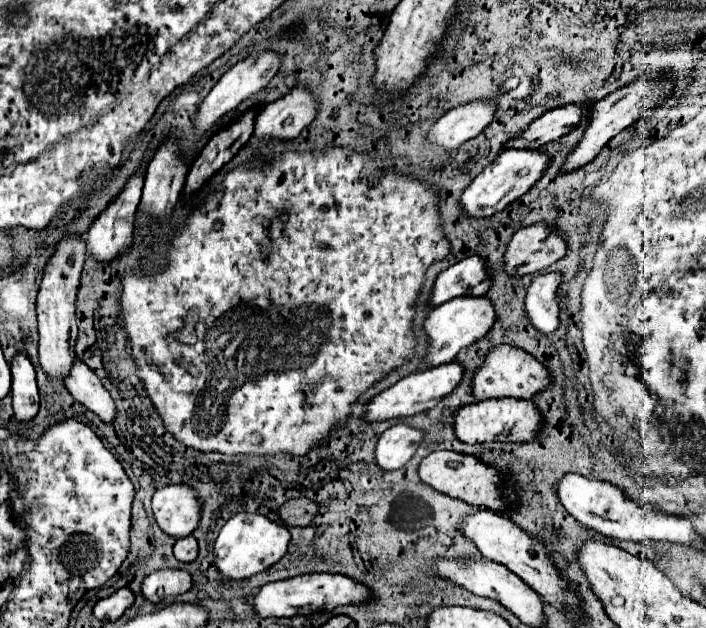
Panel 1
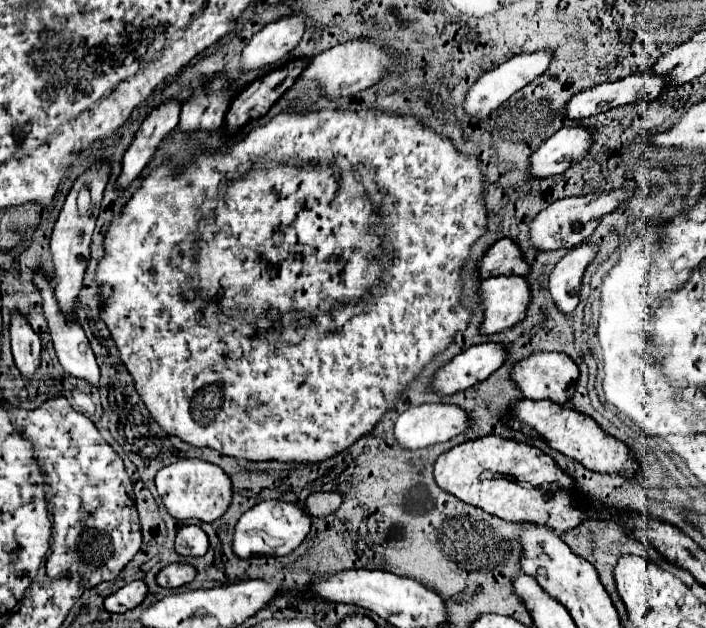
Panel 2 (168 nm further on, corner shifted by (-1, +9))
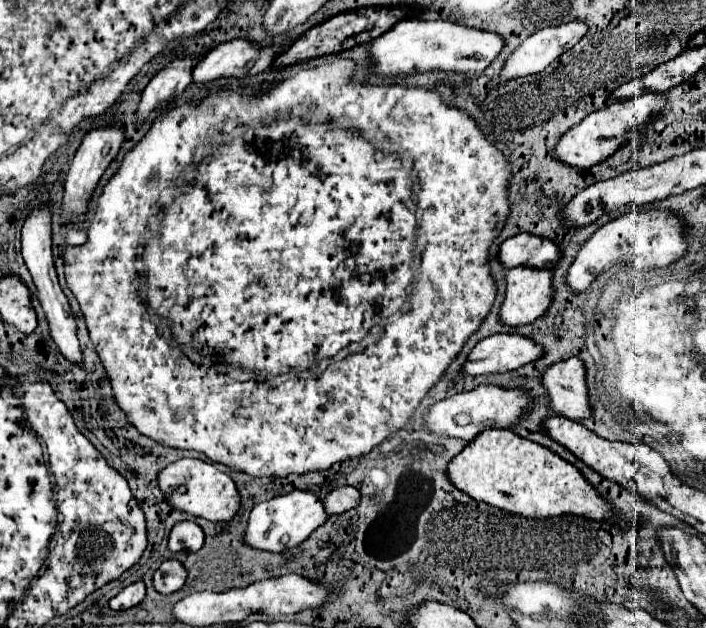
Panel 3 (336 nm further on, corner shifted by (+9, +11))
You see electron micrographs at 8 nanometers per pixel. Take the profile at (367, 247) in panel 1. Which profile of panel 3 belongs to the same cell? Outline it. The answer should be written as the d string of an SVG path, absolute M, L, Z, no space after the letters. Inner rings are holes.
M336 59L336 61L332 61L332 63L326 63L326 65L320 65L320 67L310 67L310 69L302 69L302 71L298 71L298 73L296 73L296 75L294 75L294 77L288 77L288 79L284 79L284 81L282 81L282 83L280 83L280 85L278 85L278 87L274 87L274 89L272 89L272 93L265 93L265 94L264 94L264 93L263 93L263 94L262 94L262 95L261 95L261 96L256 96L256 95L255 95L255 89L253 89L253 88L251 88L251 87L247 87L247 88L245 88L245 89L244 89L244 91L242 91L242 89L236 89L236 91L228 91L228 93L214 93L214 95L210 95L210 97L206 97L206 98L204 98L204 99L203 99L203 100L201 100L201 101L200 101L200 102L193 102L193 101L189 101L189 102L188 102L188 103L187 103L187 104L185 104L185 105L184 105L184 107L176 107L176 109L172 109L172 111L168 111L168 113L166 113L166 115L162 115L162 117L158 117L158 119L156 119L156 121L154 121L154 123L152 123L152 129L150 129L150 131L148 131L148 133L146 133L146 135L144 135L144 137L142 137L142 139L140 139L140 143L138 143L138 145L136 145L136 147L134 147L134 149L132 149L132 151L130 151L130 153L128 153L128 155L126 155L126 157L124 157L124 161L122 161L122 165L120 165L120 169L118 169L118 173L116 173L116 175L114 175L114 177L112 177L112 179L110 179L110 181L108 181L108 183L106 183L106 187L104 187L104 191L102 191L102 195L100 195L100 197L98 197L98 207L96 207L96 217L94 217L94 221L92 221L92 225L90 225L90 229L88 229L88 241L86 241L86 243L84 243L84 245L82 245L82 247L72 247L72 249L68 249L68 251L66 251L66 255L64 255L64 261L66 261L66 283L68 283L68 287L70 287L70 291L72 291L72 293L74 293L74 297L76 297L76 299L78 299L78 303L80 303L80 309L82 309L82 315L84 315L84 319L86 319L86 327L88 327L88 331L90 331L90 339L92 339L92 343L94 343L94 347L96 347L96 353L98 353L98 355L100 355L100 359L102 359L102 365L104 365L104 369L106 369L106 373L108 373L108 377L110 377L110 383L112 383L112 393L114 393L114 399L116 399L116 403L118 403L118 405L120 405L120 409L122 409L122 411L126 411L126 415L128 415L128 421L130 421L130 423L132 423L132 425L134 425L134 427L136 427L136 429L138 429L138 431L140 431L140 433L142 433L142 435L146 435L146 437L150 437L150 439L154 439L154 441L162 441L162 443L164 443L164 445L168 445L168 447L178 447L178 449L194 449L194 451L200 451L200 453L206 453L206 455L208 455L208 457L210 457L210 459L212 459L212 461L216 461L216 463L222 463L222 465L226 465L226 467L230 467L230 469L240 469L240 471L244 471L244 473L248 473L248 475L252 475L252 477L286 477L286 475L290 475L290 473L308 473L308 471L322 471L322 469L328 469L328 467L330 467L330 465L334 465L334 463L338 463L338 461L344 461L344 459L352 459L352 457L360 457L360 455L364 455L364 453L368 453L368 451L370 451L370 449L372 449L372 447L376 447L376 445L378 445L378 443L382 443L382 441L384 441L384 439L388 439L388 437L392 437L392 435L394 435L394 433L396 433L396 431L398 431L398 429L400 429L400 427L404 427L404 425L406 425L406 421L408 421L408 419L410 419L410 415L412 415L412 411L414 411L414 409L416 409L416 407L418 407L418 403L420 403L420 401L422 401L422 399L424 399L424 395L426 395L426 393L428 393L428 389L430 389L430 387L432 387L432 385L434 385L434 383L436 383L436 381L438 381L438 379L440 379L440 377L442 377L442 373L444 373L444 371L446 371L446 367L448 367L448 365L450 365L450 361L452 361L452 359L454 359L454 357L456 357L456 355L458 355L458 353L460 353L460 349L462 349L462 345L464 345L464 341L466 341L466 339L468 339L468 337L470 337L470 335L472 335L472 333L474 333L474 331L476 331L476 329L478 329L478 327L480 327L480 323L482 323L482 321L484 321L484 317L486 317L486 315L488 315L488 311L490 311L490 307L492 307L492 303L494 303L494 293L496 293L496 289L494 289L494 279L492 279L492 277L490 277L490 269L488 269L488 267L486 267L486 261L488 261L488 255L486 255L486 253L488 253L488 247L490 247L490 243L492 243L492 239L494 239L494 237L496 237L496 235L498 235L498 233L500 233L500 225L502 225L502 223L504 223L504 217L506 217L506 215L508 215L508 209L510 209L510 203L508 203L508 197L506 197L506 193L508 193L508 179L510 179L510 165L508 165L508 161L506 161L506 157L504 157L504 155L502 155L502 153L500 153L500 151L498 151L498 149L496 149L496 147L494 147L494 145L492 145L492 143L490 143L490 141L486 141L486 139L484 139L484 135L482 135L482 131L480 131L480 129L478 129L478 125L476 125L476 123L474 123L474 121L472 121L472 119L470 119L470 117L468 117L468 115L466 115L466 113L462 113L462 111L460 111L460 109L454 109L454 107L448 107L448 105L444 105L444 103L442 103L442 101L440 101L440 95L438 95L438 93L434 93L434 91L426 91L426 89L422 89L422 87L412 87L412 89L406 89L406 87L398 87L398 85L392 85L392 87L376 87L376 85L360 85L360 83L356 83L356 81L352 81L352 79L350 79L350 75L352 75L352 69L354 69L354 63L352 63L352 61L348 61L348 59ZM278 115L282 115L282 116L278 116ZM286 115L292 115L292 117L294 117L294 115L298 115L298 117L302 117L302 118L303 118L303 119L304 119L304 120L305 120L305 121L306 121L306 122L307 122L307 123L309 123L309 126L313 126L313 125L316 125L316 127L308 127L308 125L306 125L306 123L304 123L304 121L300 121L300 119L280 119L280 118L281 118L281 117L283 117L283 116L286 116ZM276 117L277 117L277 118L276 118ZM313 117L316 117L316 119L312 119L312 118L313 118ZM274 119L276 119L276 120L277 120L277 119L278 119L278 121L274 121ZM279 119L280 119L280 121L279 121ZM270 121L272 121L272 123L270 123ZM264 123L270 123L270 125L264 125ZM320 123L330 123L330 125L338 125L338 127L350 127L350 129L352 129L352 131L346 131L346 129L338 129L338 127L334 127L334 129L326 129L326 127L324 127L324 125L318 125L318 124L320 124ZM245 125L248 125L248 127L247 127L247 126L245 126ZM252 125L258 125L258 126L252 126ZM317 125L318 125L318 127L317 127ZM217 127L218 127L218 128L217 128ZM354 131L366 131L366 133L382 133L382 137L384 137L384 139L386 139L386 145L390 145L390 147L392 147L392 149L388 149L388 153L390 153L390 155L394 155L394 157L384 157L384 153L380 153L380 151L378 151L378 149L376 149L376 147L374 147L374 145L372 145L372 143L368 143L368 141L366 141L366 139L364 139L364 137L360 137L360 135L358 135L358 133L354 133ZM230 140L232 140L232 141L230 141ZM223 142L228 142L228 143L223 143ZM221 143L222 143L222 145L219 145L219 144L221 144ZM216 145L218 145L218 147L216 147L216 149L212 149L212 157L208 157L208 159L204 159L204 158L205 158L205 157L206 157L206 156L207 156L207 155L208 155L208 154L207 154L207 152L208 152L208 150L209 150L209 149L210 149L210 148L212 148L212 147L213 147L213 146L216 146ZM194 153L195 153L195 155L194 155ZM396 157L398 157L398 159L406 159L406 157L410 157L410 159L416 159L416 163L414 163L414 171L415 171L415 172L416 172L416 179L415 179L415 180L414 180L414 183L413 183L413 191L414 191L414 199L415 199L415 200L416 200L416 205L417 205L417 207L418 207L418 213L417 213L417 214L418 214L418 220L419 220L419 221L418 221L418 222L419 222L419 225L418 225L418 233L424 233L424 235L426 235L426 245L424 245L424 251L422 251L422 265L420 265L420 273L418 273L418 275L416 275L416 277L414 277L414 281L412 281L412 271L410 271L410 265L412 265L412 261L414 261L414 253L412 253L412 237L414 237L414 233L416 233L416 217L414 217L414 213L416 213L416 205L414 205L414 203L412 203L412 199L410 199L410 195L412 195L412 193L410 193L410 187L412 187L412 179L410 179L410 177L408 177L408 173L406 173L406 171L402 171L402 167L400 167L400 161L396 161ZM203 159L204 159L204 161L202 161L202 160L203 160ZM201 161L202 161L202 163L200 163L200 162L201 162ZM199 163L200 163L200 165L199 165ZM192 165L193 165L193 167L192 167ZM190 167L192 167L192 168L190 168ZM188 169L189 169L189 170L188 170ZM191 170L192 170L192 171L191 171ZM189 172L190 172L190 173L189 173ZM186 173L188 173L188 177L186 177L186 179L184 179L184 177L185 177L185 174L186 174ZM174 185L177 185L177 186L179 186L179 187L180 187L180 188L179 188L179 189L177 189L177 190L176 190L176 192L175 192L175 193L174 193L174 195L173 195L173 201L172 201L172 203L170 203L170 205L166 205L166 207L164 207L164 221L162 221L162 229L160 229L160 233L158 233L158 235L156 235L156 237L152 237L152 241L148 241L148 245L146 245L146 249L144 249L144 261L146 261L146 269L148 269L148 271L146 271L146 283L148 283L148 301L150 301L150 305L152 305L152 307L154 307L154 309L156 309L156 311L158 311L158 313L160 313L160 315L162 315L162 317L166 317L166 321L170 321L170 323L168 323L168 325L170 325L170 327L172 327L172 335L174 335L174 339L178 339L178 341L180 341L180 343L186 343L186 345L188 345L188 347L190 347L190 349L200 349L200 351L202 351L202 355L208 355L208 353L210 353L210 351L216 351L216 353L220 353L220 355L222 355L222 357L220 357L220 361L228 361L228 363L232 363L232 365L242 365L242 367L246 367L246 369L254 369L254 371L258 371L258 377L264 377L264 379L266 379L266 377L270 377L270 375L278 375L278 373L284 373L284 371L288 371L288 369L292 369L292 367L302 367L302 369L312 369L312 367L314 367L314 365L316 365L316 363L318 363L318 361L322 361L322 359L324 359L324 357L332 357L332 355L336 355L336 353L338 353L338 351L340 351L340 349L342 349L342 347L346 347L346 345L348 345L348 343L352 343L352 341L360 341L360 339L362 339L362 337L364 337L364 335L366 335L366 333L368 333L368 331L370 331L370 327L374 327L374 325L376 325L376 319L378 319L378 315L380 315L380 317L386 317L386 315L388 315L388 313L390 313L390 311L392 311L392 307L388 307L388 305L392 305L392 303L398 303L398 307L400 307L400 305L402 305L402 303L404 303L404 295L406 295L406 293L408 293L408 285L410 285L410 281L412 281L412 291L410 291L410 295L408 295L408 301L410 301L410 311L408 311L408 313L404 313L404 315L400 315L400 319L396 319L396 321L392 321L392 323L388 323L388 325L384 325L384 327L382 327L382 333L380 333L380 335L376 335L376 341L374 341L374 343L372 343L372 345L368 345L368 347L366 347L366 349L364 349L364 351L360 351L360 353L354 353L354 355L348 355L348 357L344 357L344 359L342 359L342 361L338 361L338 363L334 363L334 365L332 365L332 367L326 367L326 371L322 371L322 375L320 375L320 377L306 377L306 379L288 379L288 381L284 381L284 383L278 383L278 385L270 385L270 383L266 383L266 381L262 381L262 383L254 383L254 379L248 379L248 381L234 381L234 379L232 379L232 377L230 377L230 375L226 375L226 373L220 373L220 363L216 363L216 361L212 361L212 363L210 363L210 365L208 365L208 367L204 367L204 365L202 365L202 363L198 363L198 365L196 365L196 363L194 363L194 361L190 361L190 359L188 359L188 357L186 357L186 355L184 355L184 353L182 353L182 349L180 349L180 347L178 347L178 345L174 345L174 343L170 343L170 341L168 341L168 337L166 337L166 335L164 335L164 331L162 331L162 329L160 329L160 327L158 327L158 325L156 325L156 321L154 321L154 317L152 317L152 315L150 315L150 313L148 313L148 309L146 309L146 305L144 305L144 299L142 299L142 295L140 295L140 275L138 275L138 271L136 271L136 269L134 269L134 263L136 263L136 259L138 259L138 251L140 251L140 247L142 247L142 245L144 245L144 239L146 239L146 235L148 235L148 233L150 233L150 227L148 227L148 221L150 221L150 219L152 219L152 217L154 217L154 219L156 219L156 221L160 221L160 217L158 217L158 215L162 215L162 203L160 203L160 193L162 193L162 189L166 189L166 187L171 187L171 186L174 186ZM388 271L390 271L390 283L388 283L388 281L386 281L386 277L388 277Z

